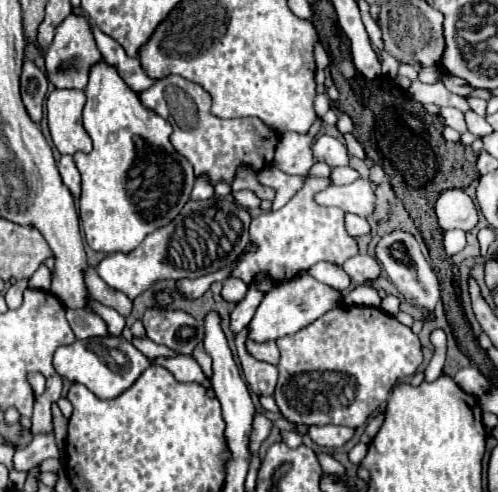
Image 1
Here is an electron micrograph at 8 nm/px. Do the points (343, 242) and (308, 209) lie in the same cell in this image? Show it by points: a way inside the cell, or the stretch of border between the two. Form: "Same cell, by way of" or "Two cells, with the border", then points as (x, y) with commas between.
Same cell, by way of (340, 231)

